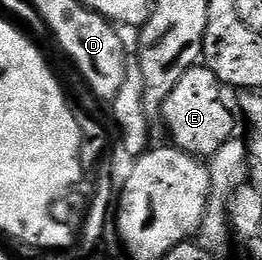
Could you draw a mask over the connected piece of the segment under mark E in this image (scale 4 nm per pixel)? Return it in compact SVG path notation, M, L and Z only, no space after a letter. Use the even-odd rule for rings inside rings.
M200 63L195 65L169 91L161 110L163 121L171 132L171 137L176 146L187 153L200 159L210 159L215 152L232 138L231 128L235 121L232 110L227 109L221 101L221 86L219 80L209 71L207 66Z

